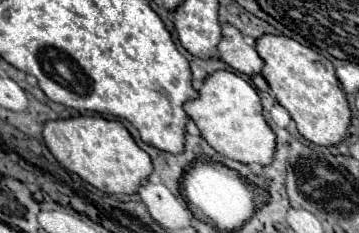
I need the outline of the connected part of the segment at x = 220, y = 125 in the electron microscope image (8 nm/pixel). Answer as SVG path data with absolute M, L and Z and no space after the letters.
M229 70L211 74L199 90L199 98L185 104L185 112L197 124L201 136L209 142L209 146L219 154L243 164L269 166L273 162L277 136L263 116L263 106L257 90L239 74Z

